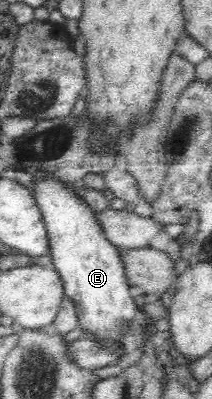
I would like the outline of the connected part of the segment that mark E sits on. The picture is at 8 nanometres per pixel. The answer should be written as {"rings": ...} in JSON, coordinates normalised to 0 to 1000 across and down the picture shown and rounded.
{"rings":[[[179,439],[160,449],[146,479],[175,516],[189,521],[222,579],[226,637],[241,639],[231,667],[274,682],[297,709],[307,744],[344,754],[354,777],[368,779],[368,820],[387,827],[396,845],[420,840],[420,847],[458,855],[467,865],[542,865],[561,875],[585,875],[585,845],[613,832],[646,767],[604,737],[613,714],[594,699],[557,622],[500,599],[495,584],[481,584],[472,566],[448,556],[448,526],[368,499],[335,479],[321,459]]]}

